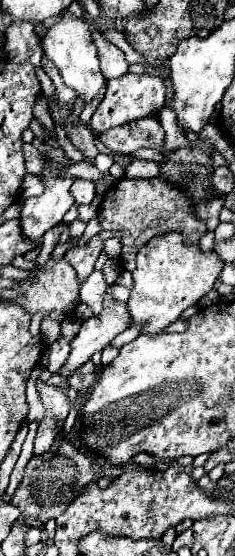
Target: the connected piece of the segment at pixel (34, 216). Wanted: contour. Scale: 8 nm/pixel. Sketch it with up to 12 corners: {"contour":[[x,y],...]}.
{"contour":[[45,151],[45,191],[21,209],[29,239],[61,223],[75,203],[75,179],[61,173],[71,161],[55,161]]}

